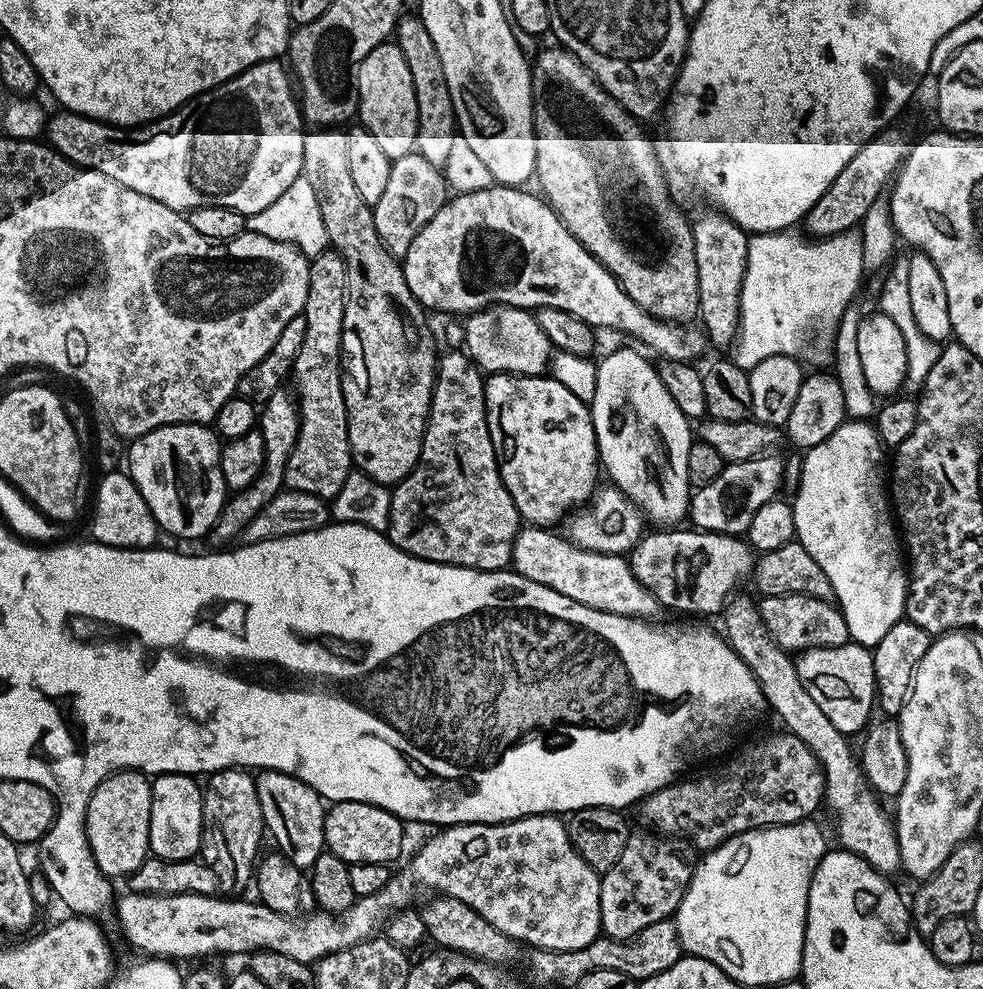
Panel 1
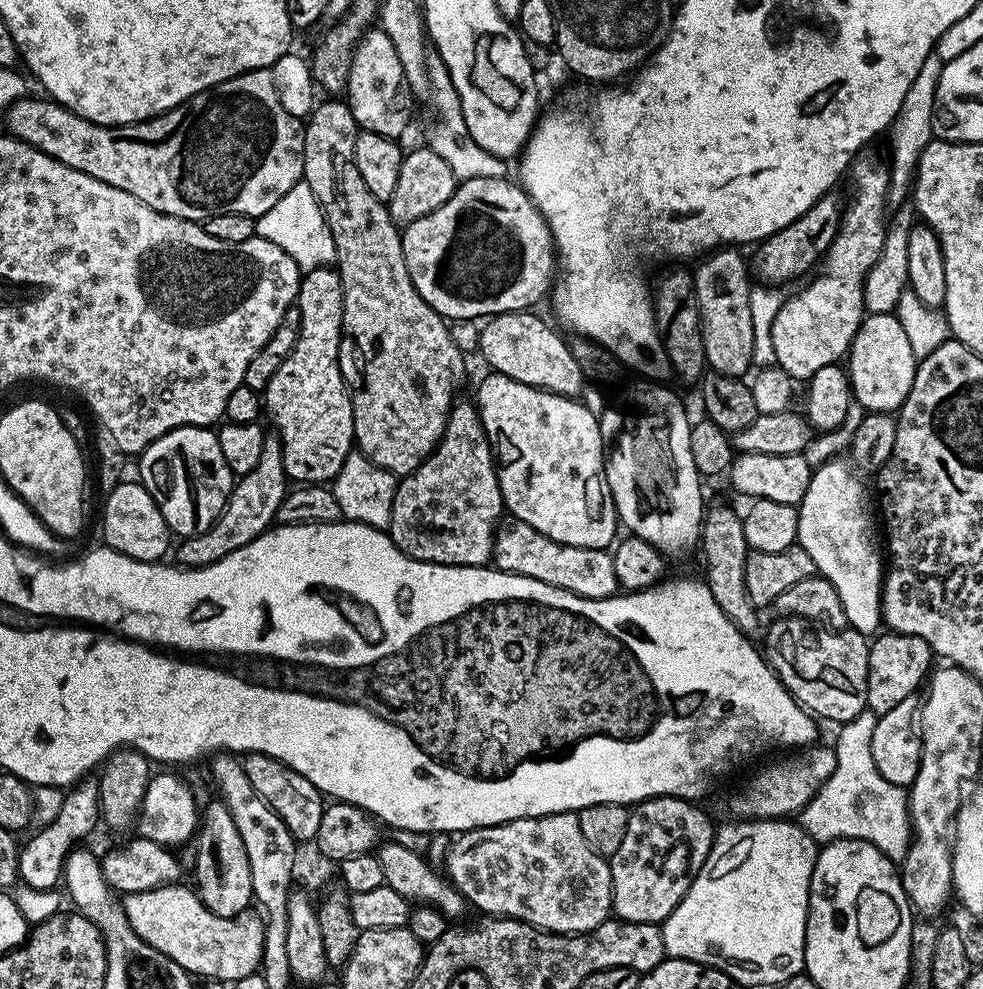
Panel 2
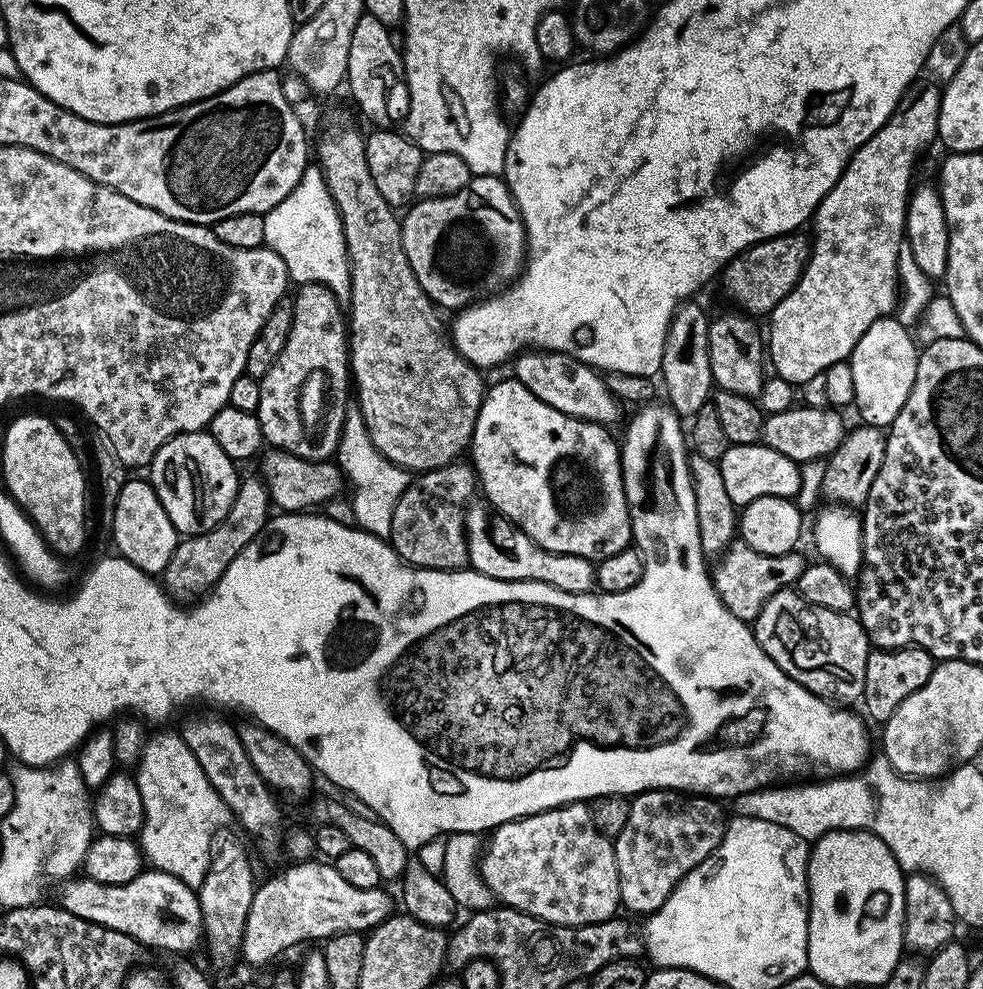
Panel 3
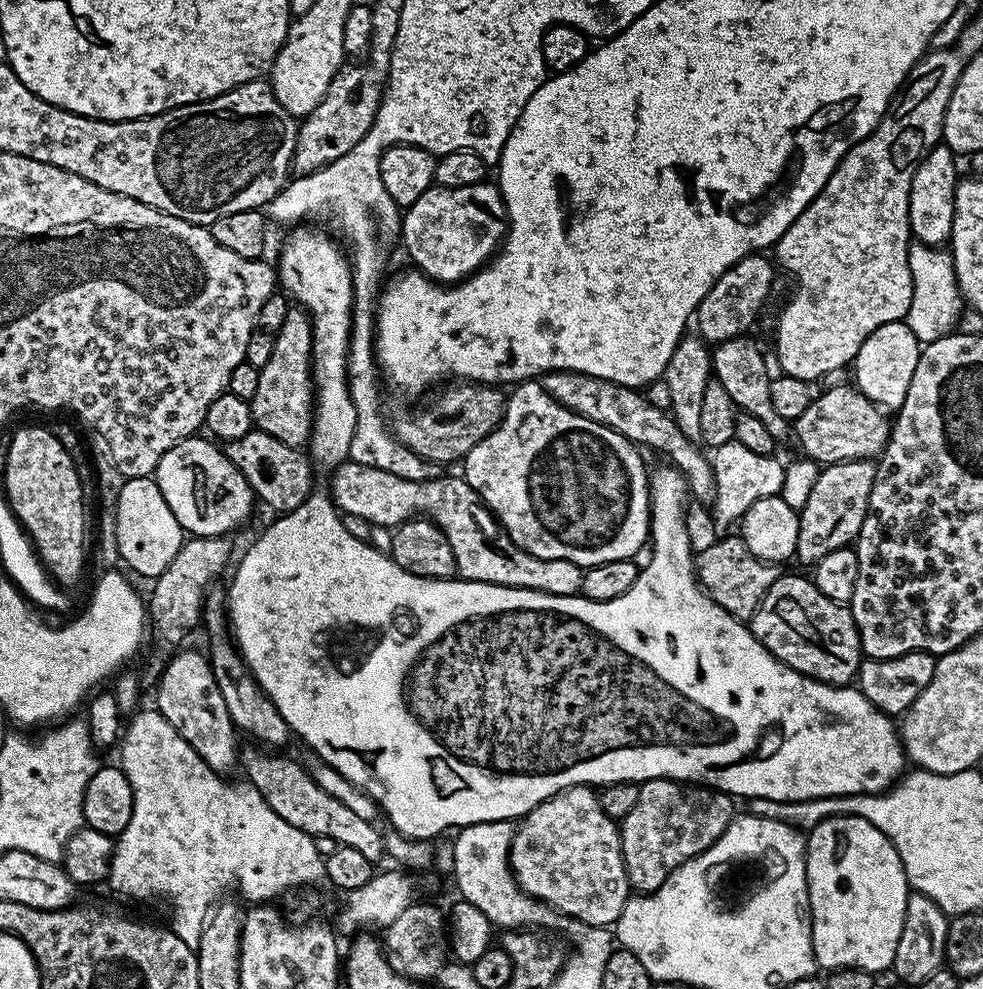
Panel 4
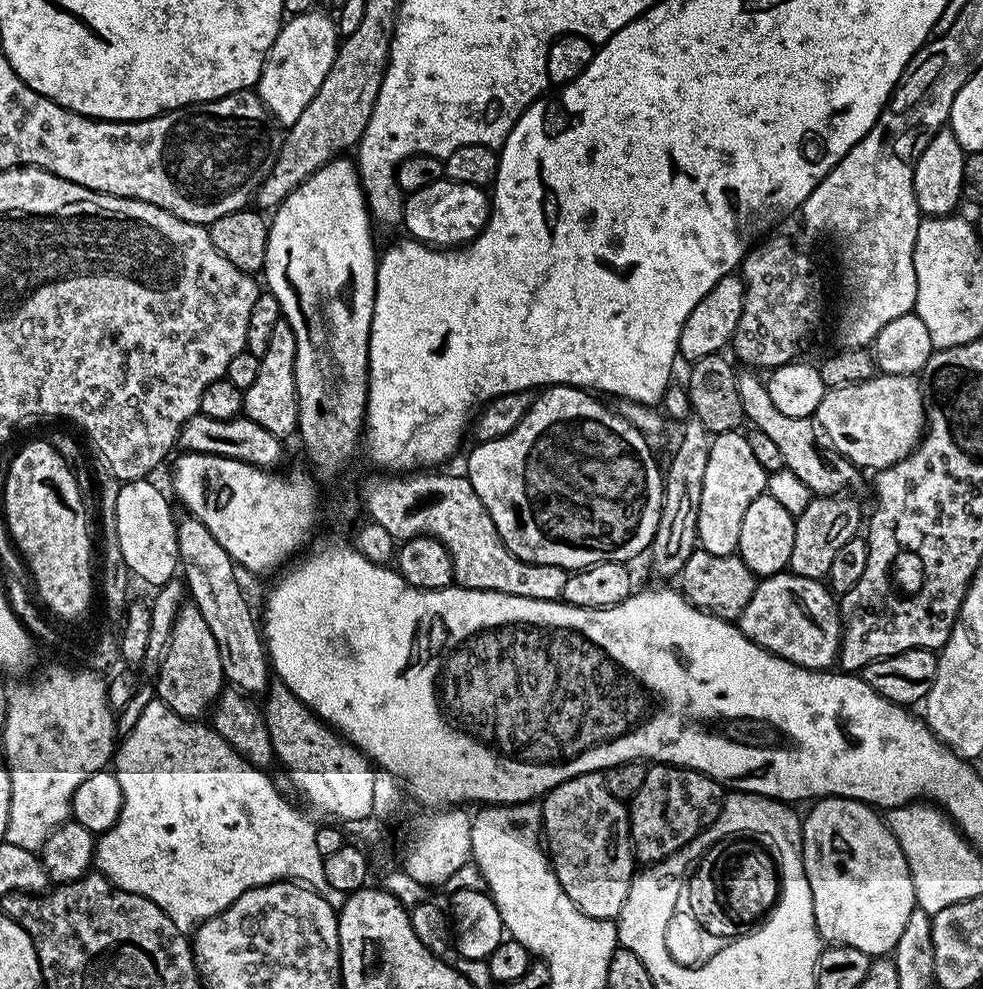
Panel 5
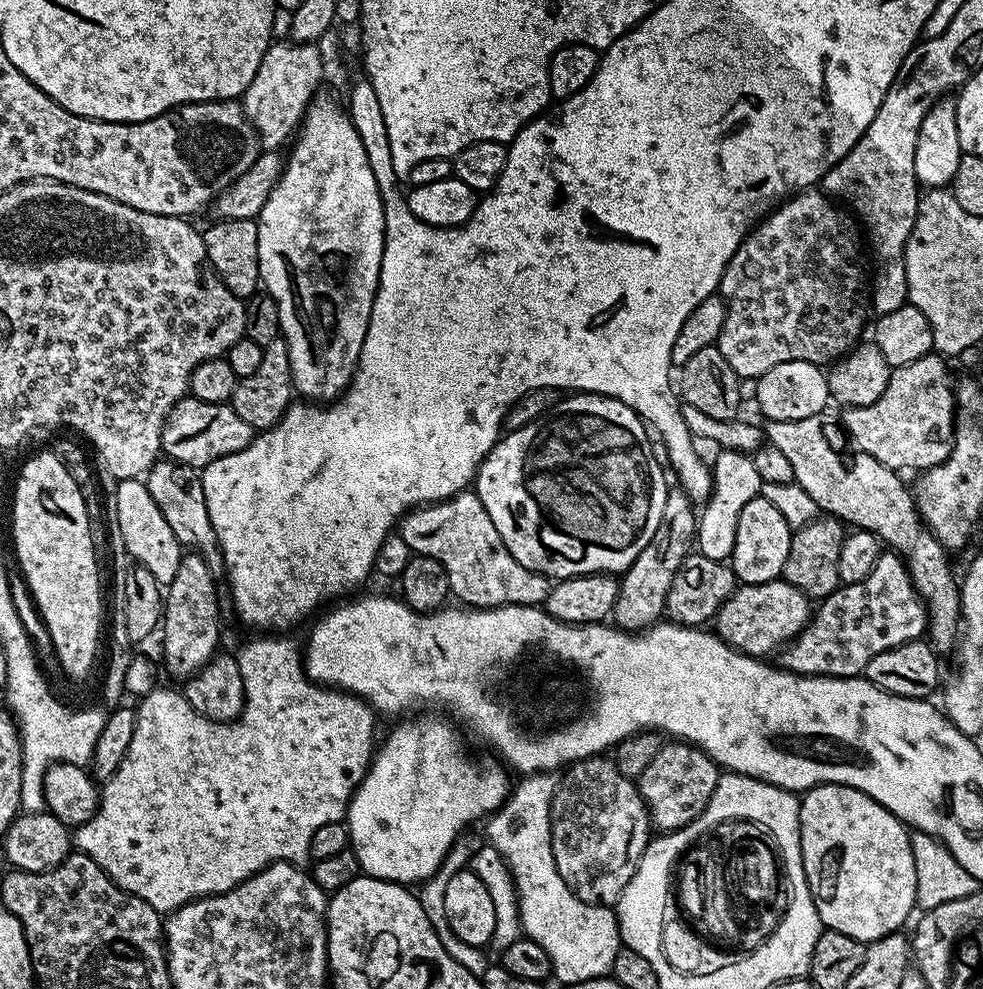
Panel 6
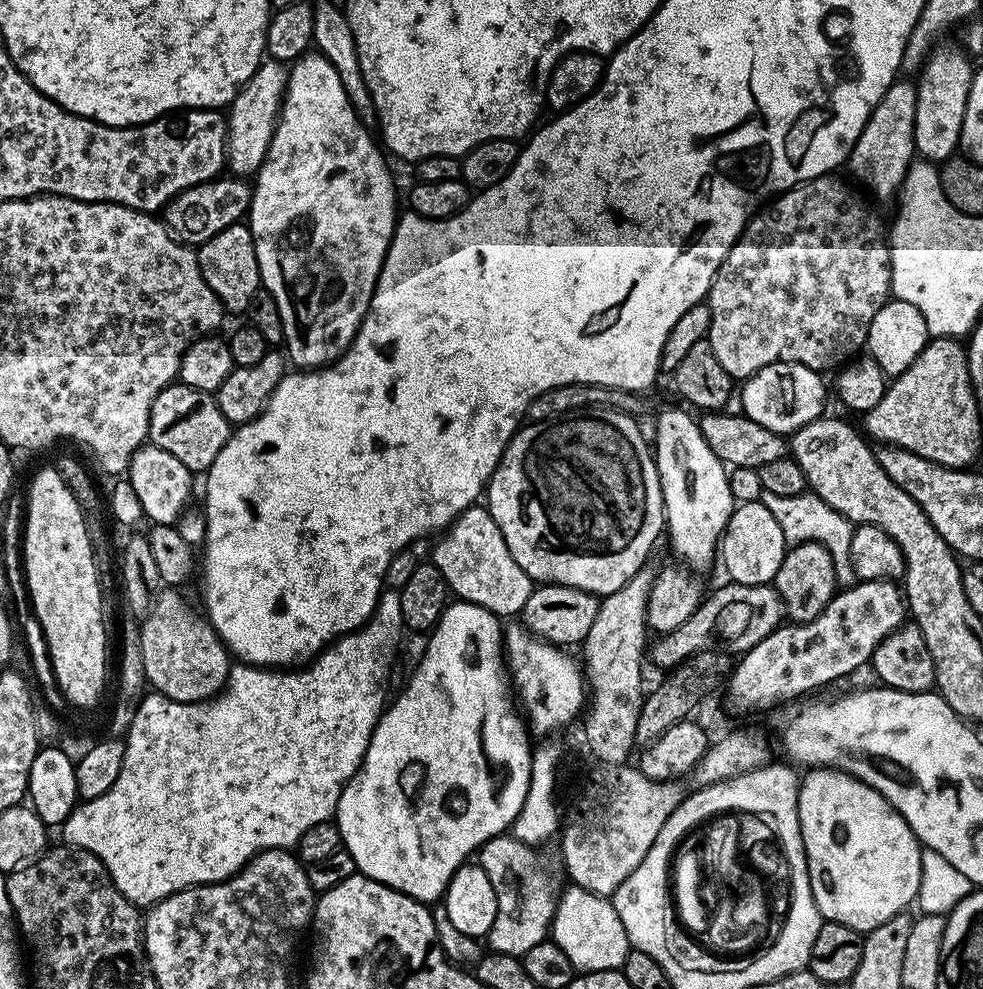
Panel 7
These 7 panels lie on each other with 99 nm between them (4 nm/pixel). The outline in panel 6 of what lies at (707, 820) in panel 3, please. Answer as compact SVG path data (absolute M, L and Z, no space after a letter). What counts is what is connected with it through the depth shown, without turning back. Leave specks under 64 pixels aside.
M687 742L661 743L658 754L654 754L650 766L642 770L638 781L640 797L648 807L651 827L660 834L687 828L694 818L702 816L721 775L721 769L701 748Z

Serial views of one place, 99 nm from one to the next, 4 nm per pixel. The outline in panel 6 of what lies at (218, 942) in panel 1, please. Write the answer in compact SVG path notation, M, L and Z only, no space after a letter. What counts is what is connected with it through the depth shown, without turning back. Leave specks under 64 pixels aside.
M604 754L588 756L563 769L552 799L552 849L558 874L579 900L587 904L619 904L622 890L632 880L649 839L648 807L640 797L639 787L618 774L618 766L611 758Z

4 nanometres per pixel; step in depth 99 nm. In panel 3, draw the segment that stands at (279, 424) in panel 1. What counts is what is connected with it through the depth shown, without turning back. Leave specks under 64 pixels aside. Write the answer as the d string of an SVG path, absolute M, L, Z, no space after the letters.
M259 475L244 476L236 487L234 502L230 510L226 510L226 518L218 522L210 530L197 536L183 537L170 554L170 562L166 562L162 573L162 587L173 600L177 602L192 602L208 593L222 578L222 574L246 550L251 540L267 526L270 511L273 507L272 499L268 497L268 487Z

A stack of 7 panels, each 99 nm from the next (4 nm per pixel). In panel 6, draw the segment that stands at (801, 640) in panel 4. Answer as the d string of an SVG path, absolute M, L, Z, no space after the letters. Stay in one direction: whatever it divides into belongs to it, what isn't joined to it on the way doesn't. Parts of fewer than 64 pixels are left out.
M782 578L761 584L740 584L731 598L715 614L715 635L732 648L748 656L768 658L772 651L783 649L796 639L810 620L810 601Z

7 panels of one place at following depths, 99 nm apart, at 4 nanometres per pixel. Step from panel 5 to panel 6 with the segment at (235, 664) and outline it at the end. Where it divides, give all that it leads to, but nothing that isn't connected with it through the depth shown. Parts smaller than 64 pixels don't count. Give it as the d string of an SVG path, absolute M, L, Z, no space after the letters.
M161 458L146 473L146 483L150 498L154 498L158 510L162 510L162 518L166 518L166 526L170 526L170 530L174 530L176 543L185 549L197 552L208 563L212 573L223 573L225 571L224 555L220 552L216 531L208 517L201 473L185 464Z

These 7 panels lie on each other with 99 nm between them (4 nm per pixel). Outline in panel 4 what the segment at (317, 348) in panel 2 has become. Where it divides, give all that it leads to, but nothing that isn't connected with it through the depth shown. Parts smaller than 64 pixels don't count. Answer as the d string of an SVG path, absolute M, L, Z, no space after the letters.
M299 306L289 307L286 322L274 338L270 362L259 368L258 391L252 399L252 422L259 431L286 442L286 446L303 449L312 434L314 385L312 383L312 320Z

